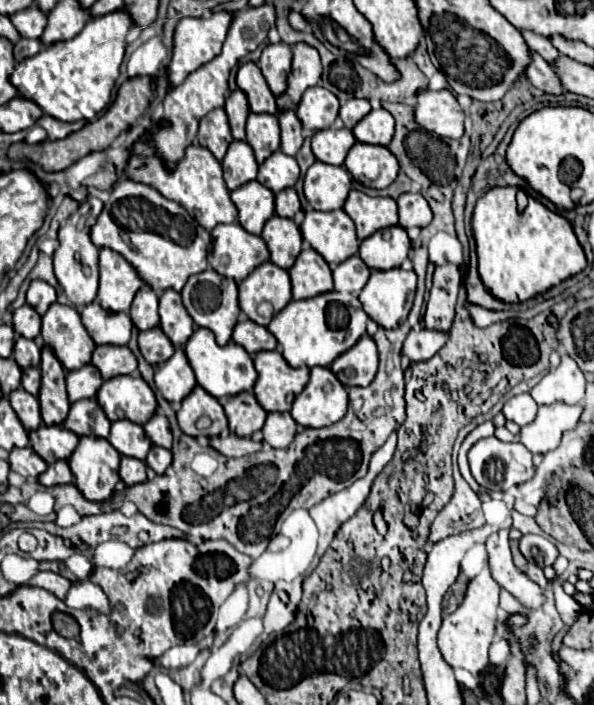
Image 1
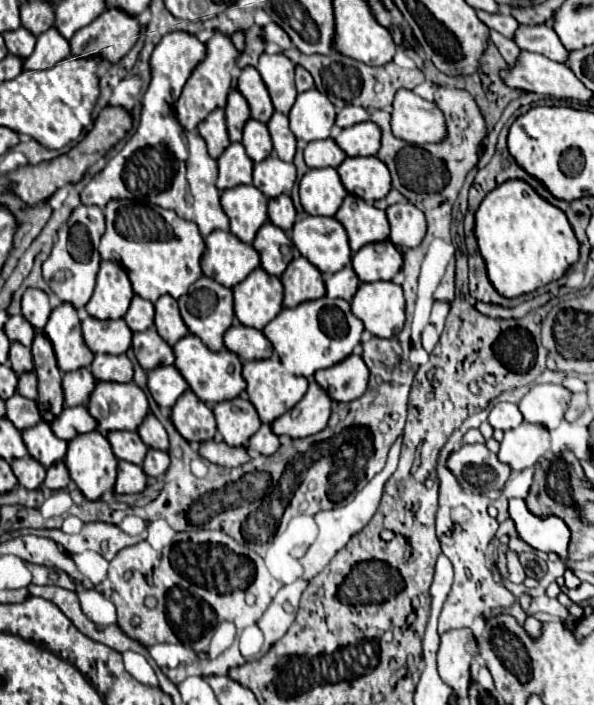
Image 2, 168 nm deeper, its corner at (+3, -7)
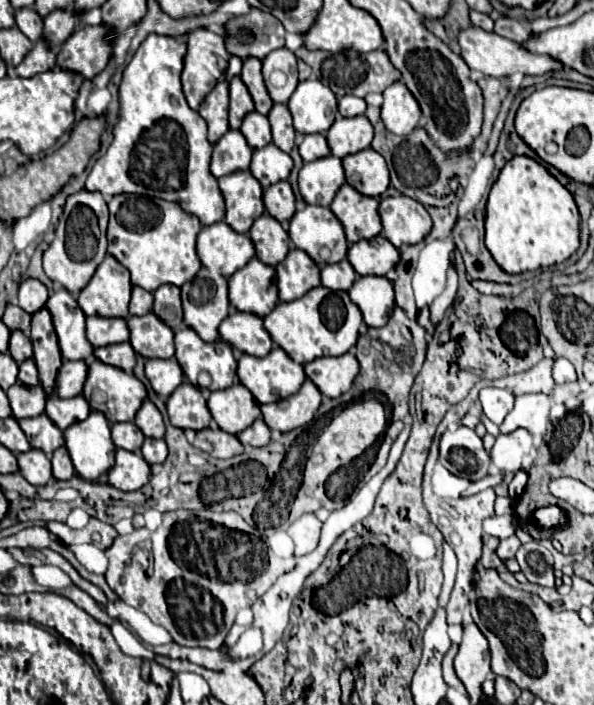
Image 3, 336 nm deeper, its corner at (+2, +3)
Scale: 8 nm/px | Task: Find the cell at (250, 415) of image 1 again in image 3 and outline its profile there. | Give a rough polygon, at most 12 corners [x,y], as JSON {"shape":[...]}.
{"shape":[[241,382],[211,392],[217,426],[235,436],[261,416]]}

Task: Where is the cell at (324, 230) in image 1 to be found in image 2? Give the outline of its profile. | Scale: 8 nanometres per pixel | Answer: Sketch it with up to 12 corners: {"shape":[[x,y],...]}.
{"shape":[[306,216],[292,242],[322,274],[352,260],[336,218]]}

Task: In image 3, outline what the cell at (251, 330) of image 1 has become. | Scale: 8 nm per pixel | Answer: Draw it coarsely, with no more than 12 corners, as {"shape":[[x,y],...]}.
{"shape":[[229,314],[219,336],[243,354],[265,356],[263,318]]}

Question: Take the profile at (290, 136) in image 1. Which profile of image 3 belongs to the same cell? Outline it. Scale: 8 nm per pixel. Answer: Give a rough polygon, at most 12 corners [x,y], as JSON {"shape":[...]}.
{"shape":[[273,104],[267,118],[273,144],[283,152],[295,146],[289,108]]}

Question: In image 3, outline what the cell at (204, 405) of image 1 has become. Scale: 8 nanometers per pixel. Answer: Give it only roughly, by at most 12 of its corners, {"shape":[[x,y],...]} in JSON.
{"shape":[[179,384],[167,398],[171,424],[203,430],[211,412],[201,390]]}

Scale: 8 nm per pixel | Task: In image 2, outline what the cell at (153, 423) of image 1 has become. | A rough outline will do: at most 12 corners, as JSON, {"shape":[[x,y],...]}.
{"shape":[[154,414],[138,434],[148,448],[168,450],[168,434]]}

